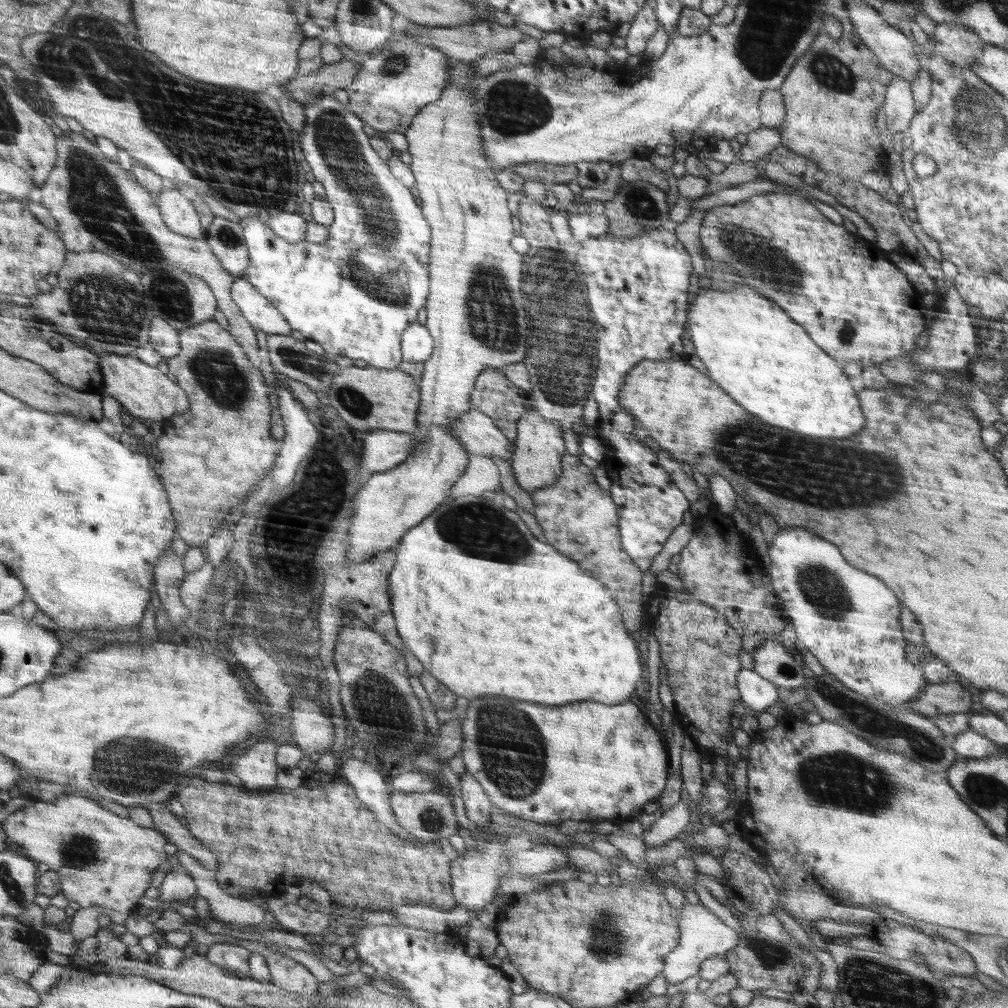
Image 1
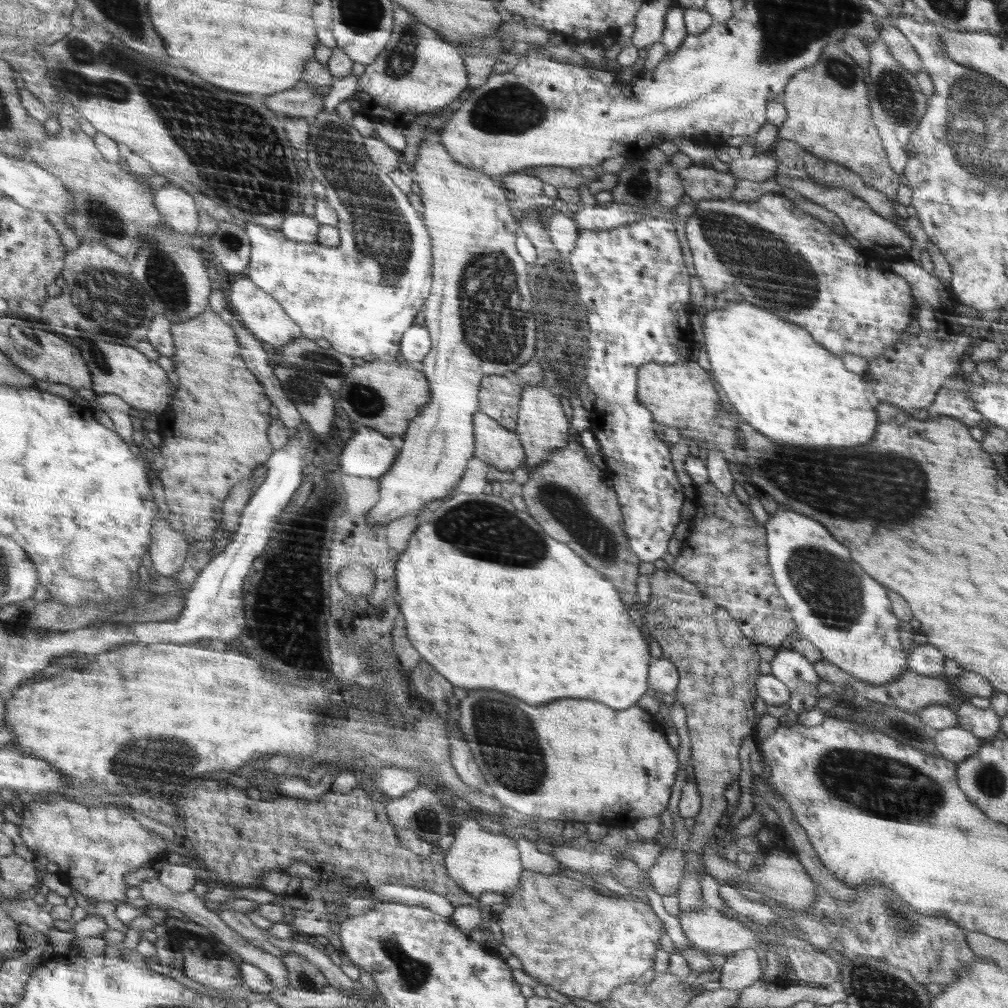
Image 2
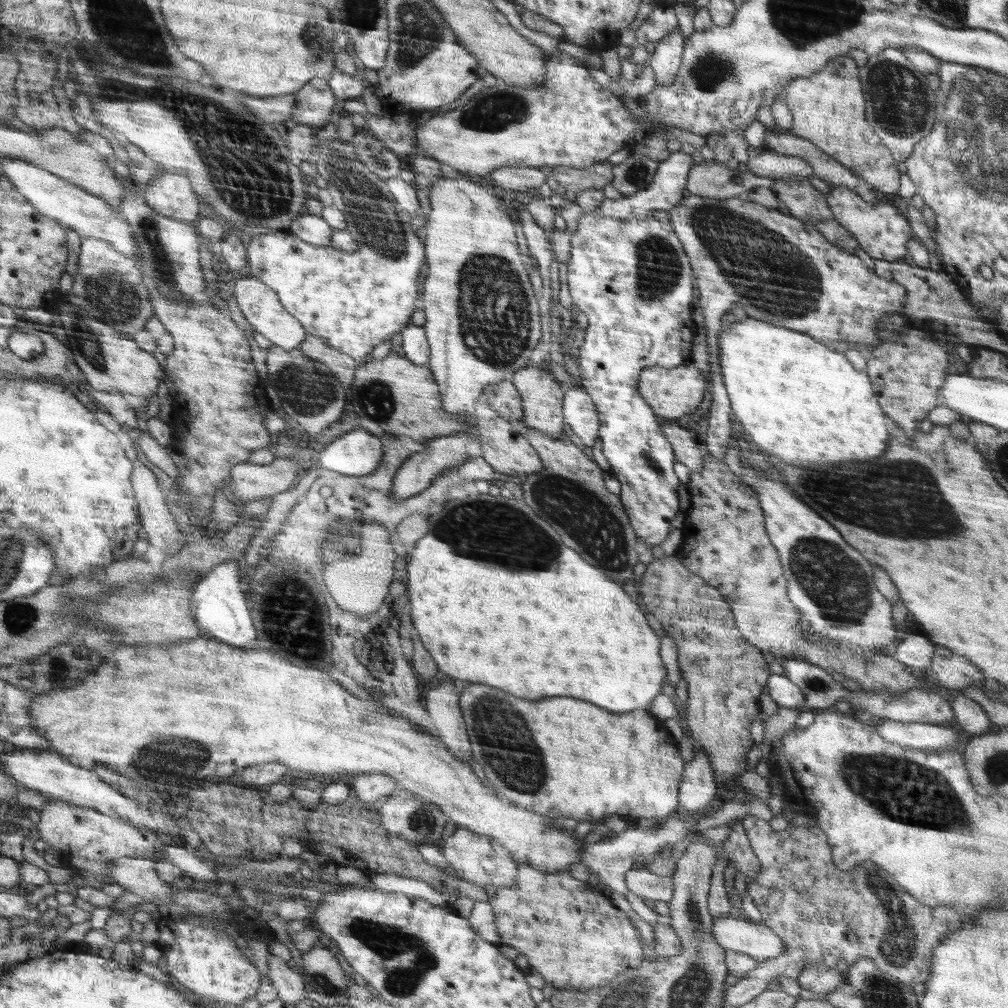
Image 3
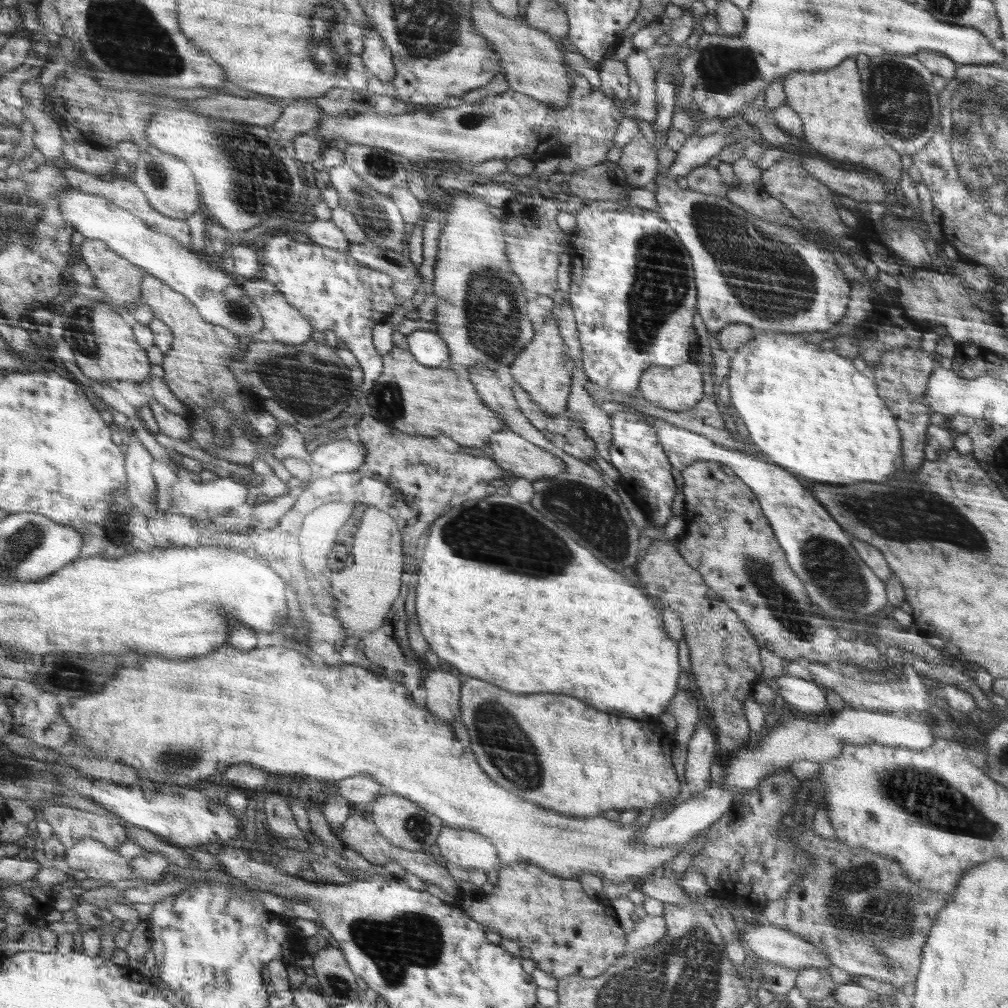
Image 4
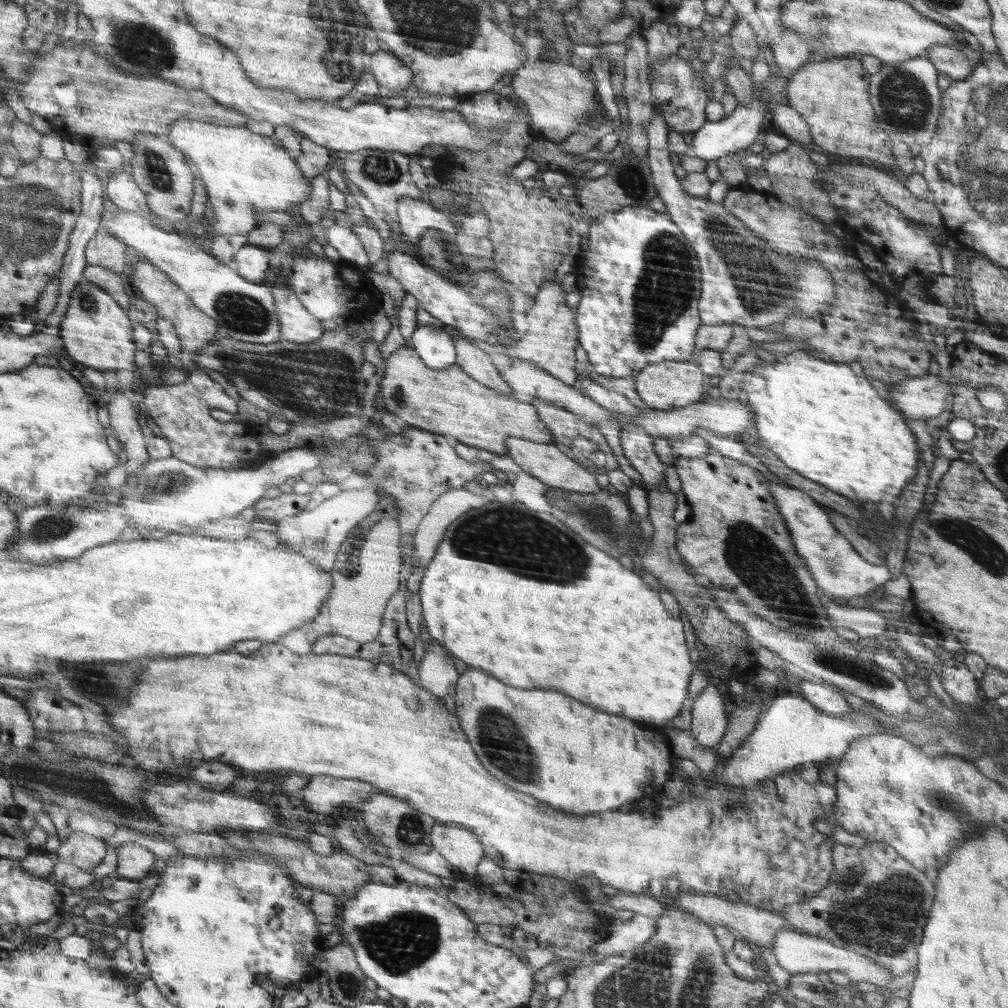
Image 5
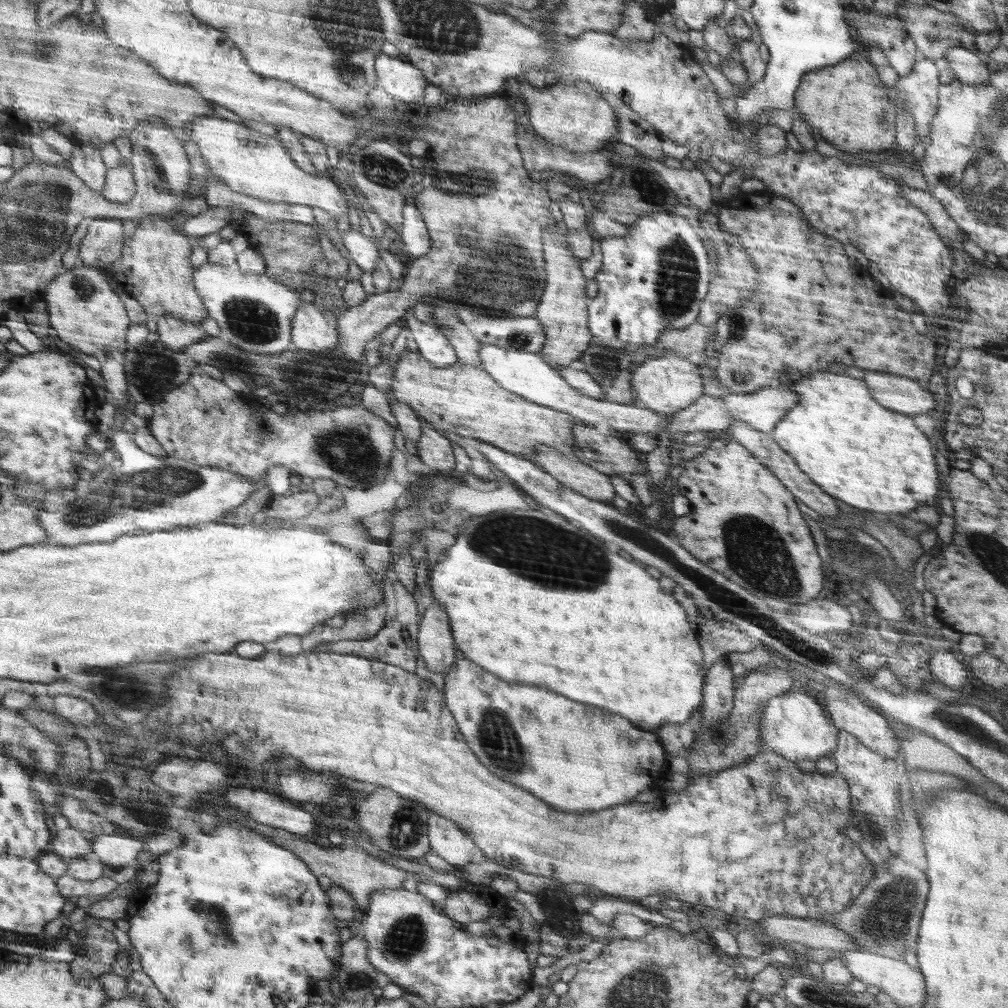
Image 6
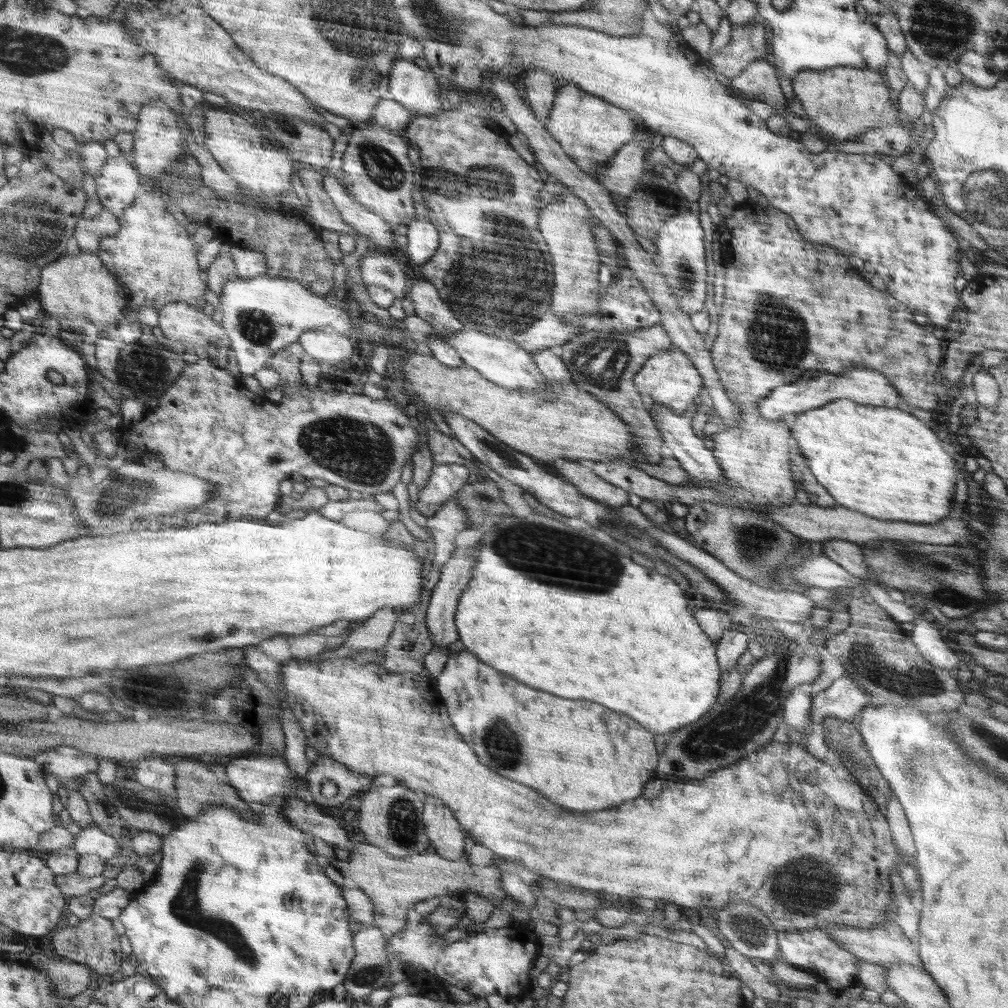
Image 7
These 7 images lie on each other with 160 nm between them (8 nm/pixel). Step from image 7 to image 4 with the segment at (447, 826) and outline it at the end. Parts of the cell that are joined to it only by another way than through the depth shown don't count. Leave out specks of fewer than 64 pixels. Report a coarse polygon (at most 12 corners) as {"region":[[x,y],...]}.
{"region":[[443,829],[443,862],[461,869],[500,864],[493,842],[469,829]]}

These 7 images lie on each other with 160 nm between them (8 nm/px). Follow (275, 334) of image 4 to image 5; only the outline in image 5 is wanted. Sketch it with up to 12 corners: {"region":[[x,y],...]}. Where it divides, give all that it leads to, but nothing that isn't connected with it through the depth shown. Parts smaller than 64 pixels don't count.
{"region":[[286,287],[270,288],[281,340],[319,340],[329,325],[314,319]]}

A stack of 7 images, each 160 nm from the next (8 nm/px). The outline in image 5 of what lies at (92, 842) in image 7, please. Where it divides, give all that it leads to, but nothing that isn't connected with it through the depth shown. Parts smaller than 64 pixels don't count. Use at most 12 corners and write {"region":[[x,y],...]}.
{"region":[[139,843],[120,847],[117,878],[158,873],[156,854]]}

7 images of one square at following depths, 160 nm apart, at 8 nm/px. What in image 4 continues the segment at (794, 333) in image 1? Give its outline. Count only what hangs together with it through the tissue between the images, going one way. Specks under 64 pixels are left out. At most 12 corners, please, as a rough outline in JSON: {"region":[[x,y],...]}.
{"region":[[799,334],[731,352],[770,463],[884,482],[902,458],[868,372]]}

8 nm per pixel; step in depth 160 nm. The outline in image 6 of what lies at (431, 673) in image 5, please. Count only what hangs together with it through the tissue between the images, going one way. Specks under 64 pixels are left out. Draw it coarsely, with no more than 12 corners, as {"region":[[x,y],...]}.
{"region":[[436,601],[421,613],[417,643],[426,670],[456,659],[448,615]]}

